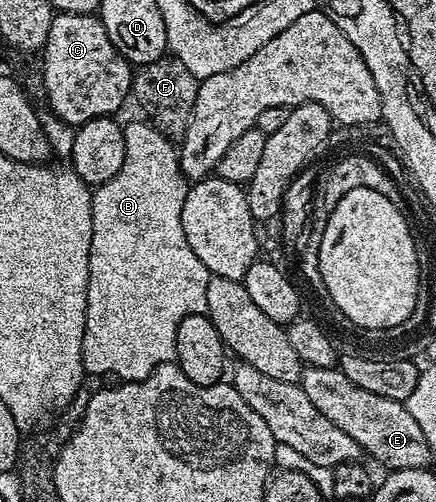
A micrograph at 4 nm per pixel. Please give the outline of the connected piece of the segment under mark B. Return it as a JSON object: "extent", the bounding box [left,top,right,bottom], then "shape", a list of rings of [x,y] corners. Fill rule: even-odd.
{"extent":[82,121,209,381],"shape":[[[147,121],[141,123],[127,123],[123,124],[124,140],[128,143],[126,145],[126,157],[122,161],[122,169],[118,169],[118,173],[114,177],[110,177],[110,181],[106,181],[101,187],[95,188],[92,191],[92,236],[90,237],[90,273],[88,274],[88,288],[86,289],[86,329],[82,337],[82,361],[84,362],[85,372],[89,376],[92,375],[117,375],[115,378],[120,381],[135,381],[144,379],[150,373],[154,373],[158,369],[158,365],[163,363],[171,363],[176,358],[176,338],[178,337],[178,325],[182,325],[182,317],[190,317],[191,315],[203,315],[208,310],[206,305],[206,285],[209,281],[208,270],[206,265],[202,265],[202,261],[198,261],[198,256],[194,254],[194,249],[190,249],[190,244],[186,241],[186,233],[182,233],[182,205],[186,201],[186,193],[190,186],[189,180],[185,179],[182,169],[180,168],[180,161],[178,158],[178,147],[169,136],[164,135],[157,127],[153,127]]]}

